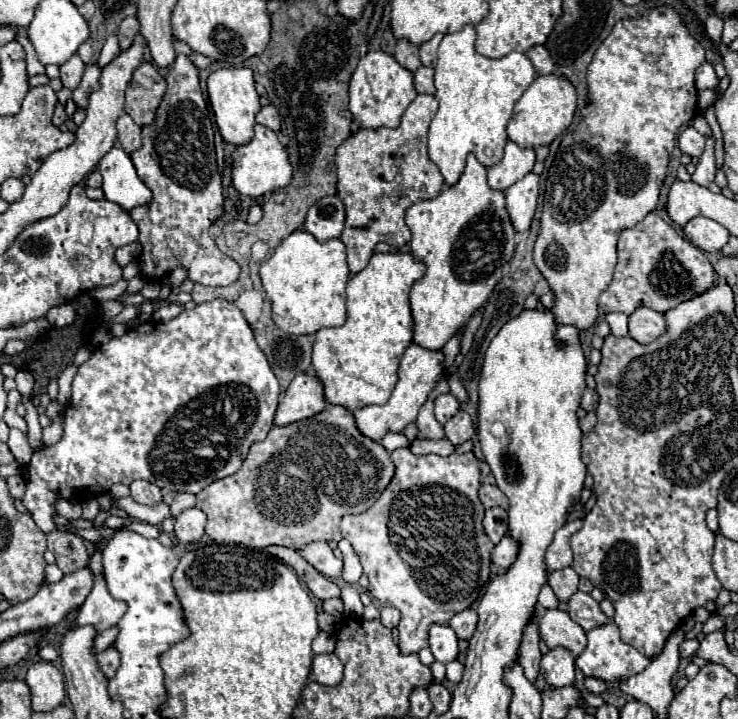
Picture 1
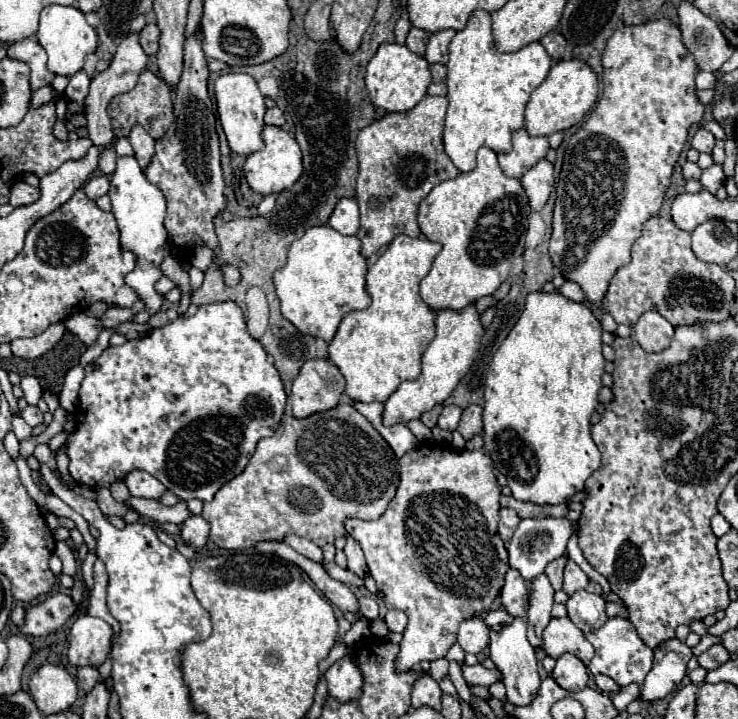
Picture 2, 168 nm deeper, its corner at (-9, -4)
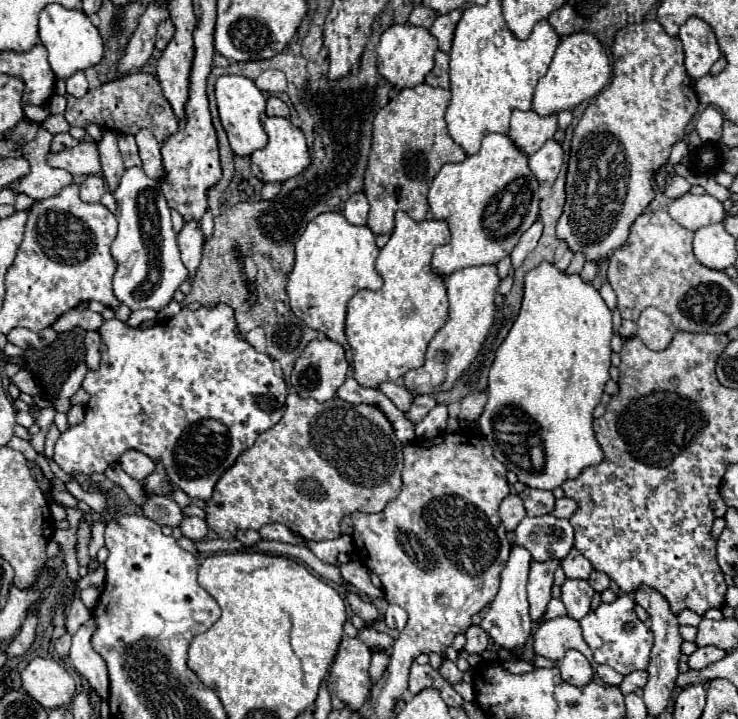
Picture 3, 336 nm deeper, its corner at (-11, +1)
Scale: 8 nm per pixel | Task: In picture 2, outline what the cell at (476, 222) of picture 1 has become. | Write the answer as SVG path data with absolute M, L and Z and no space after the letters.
M482 146L478 150L478 164L474 170L460 172L456 178L436 184L420 204L420 230L426 238L442 244L442 250L434 258L430 272L420 282L422 300L434 310L442 310L442 306L454 306L454 310L460 310L466 306L466 302L476 302L486 294L494 294L496 288L508 280L512 260L524 252L528 216L530 204L522 182L518 178L506 176L496 160L496 152Z

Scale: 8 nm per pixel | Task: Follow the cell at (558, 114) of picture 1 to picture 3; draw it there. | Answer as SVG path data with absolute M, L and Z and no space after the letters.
M574 33L570 37L564 37L560 39L554 59L548 67L548 73L536 85L532 111L540 113L540 117L548 117L552 113L558 115L562 111L572 111L582 101L596 97L600 89L608 83L608 79L610 79L610 61L594 35Z

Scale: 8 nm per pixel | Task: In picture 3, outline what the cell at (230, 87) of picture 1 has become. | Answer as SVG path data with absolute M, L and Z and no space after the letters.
M222 75L216 81L216 101L218 101L218 113L220 113L220 121L226 129L230 147L236 155L250 155L256 149L262 149L268 141L264 127L262 127L262 119L264 109L266 109L266 99L262 95L262 91L254 85L252 79L244 77L244 75Z

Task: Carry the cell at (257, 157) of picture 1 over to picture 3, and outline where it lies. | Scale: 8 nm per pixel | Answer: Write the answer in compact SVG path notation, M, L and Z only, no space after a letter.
M266 117L264 131L268 135L268 145L250 155L252 173L262 183L284 183L286 179L292 179L296 175L300 175L310 165L306 139L304 139L302 131L298 127L294 127L288 119L284 119L284 117Z

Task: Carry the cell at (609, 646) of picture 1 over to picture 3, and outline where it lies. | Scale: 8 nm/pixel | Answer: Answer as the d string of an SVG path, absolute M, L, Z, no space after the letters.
M624 593L614 603L600 603L600 607L588 617L580 621L584 639L590 645L594 653L596 663L610 665L614 671L628 675L632 671L640 671L648 667L650 661L650 649L652 649L652 631L638 619L634 613L634 599L632 595Z

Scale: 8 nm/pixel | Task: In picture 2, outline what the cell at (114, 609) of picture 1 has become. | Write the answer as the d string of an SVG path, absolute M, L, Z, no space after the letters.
M90 614L78 616L70 628L70 648L68 648L68 664L92 666L100 668L110 652L110 638L114 630L100 618Z

